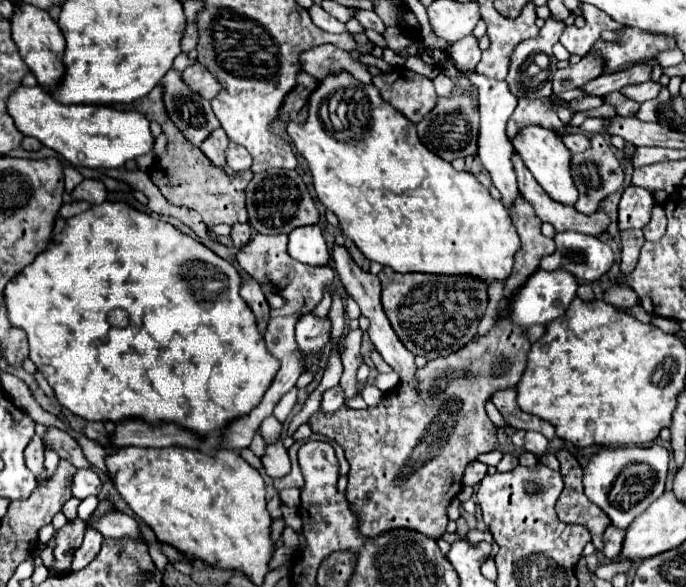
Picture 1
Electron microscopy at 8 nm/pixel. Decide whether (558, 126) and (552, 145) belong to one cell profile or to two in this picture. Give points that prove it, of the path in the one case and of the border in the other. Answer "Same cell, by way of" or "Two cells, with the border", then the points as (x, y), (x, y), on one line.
Two cells, with the border (511, 140), (527, 125), (540, 125), (562, 136)

